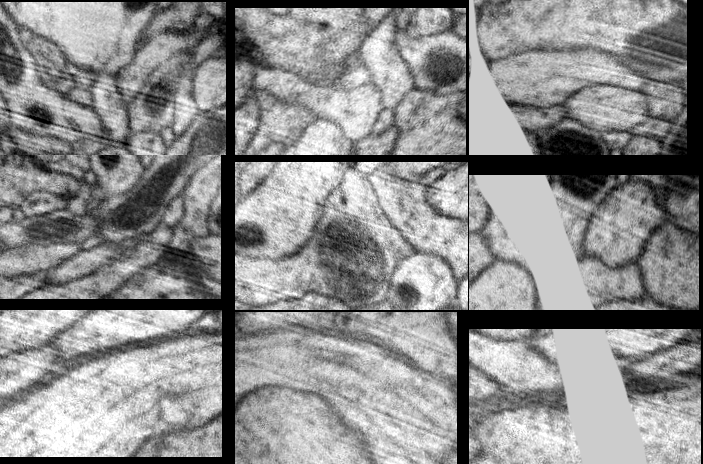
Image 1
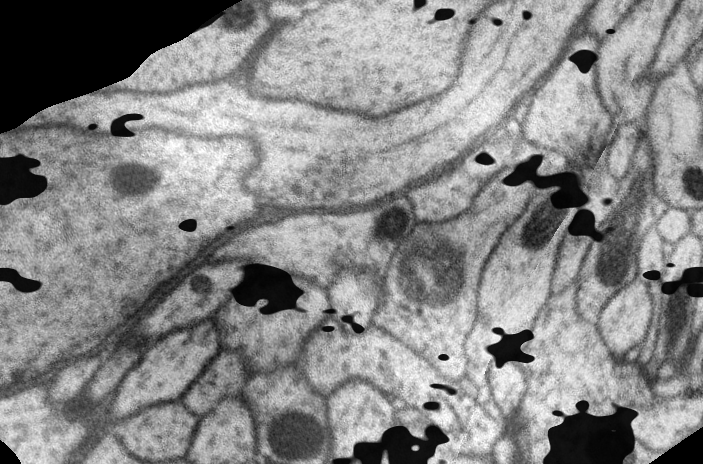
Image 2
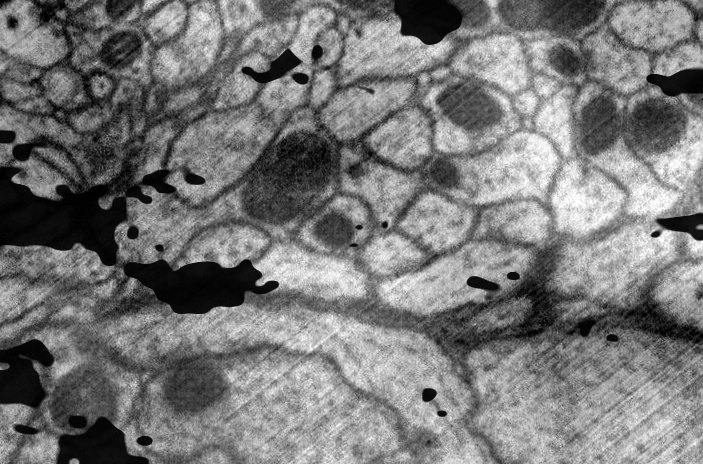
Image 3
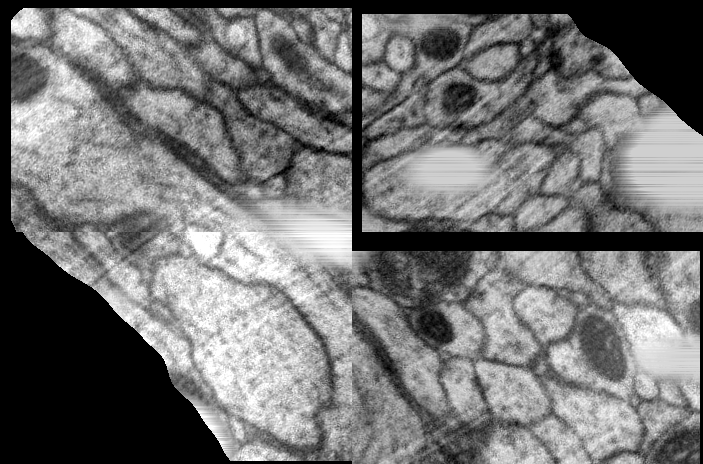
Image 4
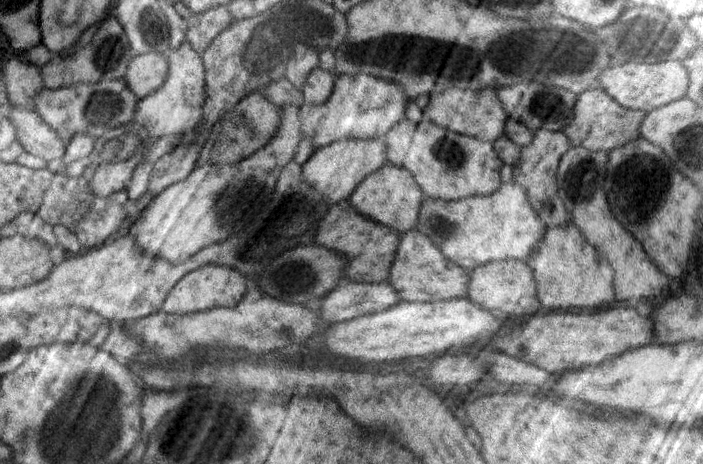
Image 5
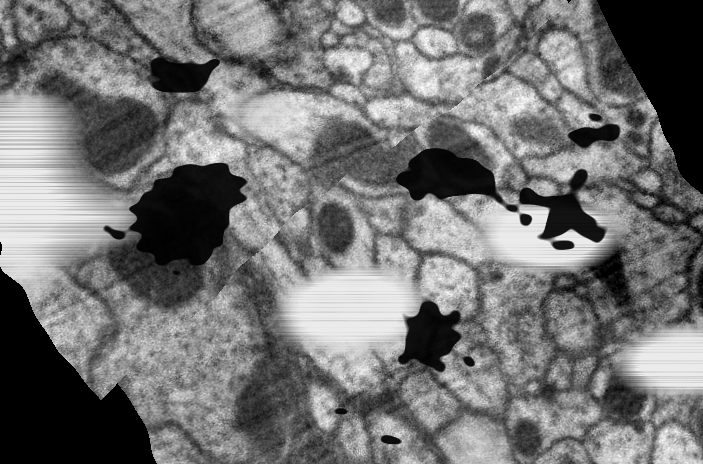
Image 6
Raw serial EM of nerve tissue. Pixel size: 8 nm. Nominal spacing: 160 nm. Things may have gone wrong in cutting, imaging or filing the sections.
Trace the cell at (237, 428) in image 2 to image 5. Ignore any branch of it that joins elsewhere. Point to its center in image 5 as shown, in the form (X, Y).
(464, 233)

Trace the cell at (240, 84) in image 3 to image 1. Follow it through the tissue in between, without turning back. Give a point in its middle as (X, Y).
(251, 177)

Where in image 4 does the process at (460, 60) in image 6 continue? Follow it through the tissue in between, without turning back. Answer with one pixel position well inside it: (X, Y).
(453, 100)

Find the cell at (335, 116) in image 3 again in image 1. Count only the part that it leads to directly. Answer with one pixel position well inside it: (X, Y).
(427, 141)

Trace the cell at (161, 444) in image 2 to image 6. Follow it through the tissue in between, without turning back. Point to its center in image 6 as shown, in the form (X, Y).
(475, 449)

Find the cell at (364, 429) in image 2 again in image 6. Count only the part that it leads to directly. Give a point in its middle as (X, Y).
(447, 292)

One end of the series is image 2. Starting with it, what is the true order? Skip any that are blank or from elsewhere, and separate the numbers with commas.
2, 1, 4, 3, 5, 6

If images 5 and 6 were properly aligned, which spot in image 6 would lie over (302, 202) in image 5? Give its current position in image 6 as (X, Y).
(411, 218)

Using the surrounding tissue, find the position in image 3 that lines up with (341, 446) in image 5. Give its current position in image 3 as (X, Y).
(345, 406)

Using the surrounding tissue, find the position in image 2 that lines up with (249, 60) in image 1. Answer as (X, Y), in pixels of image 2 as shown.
(618, 354)

